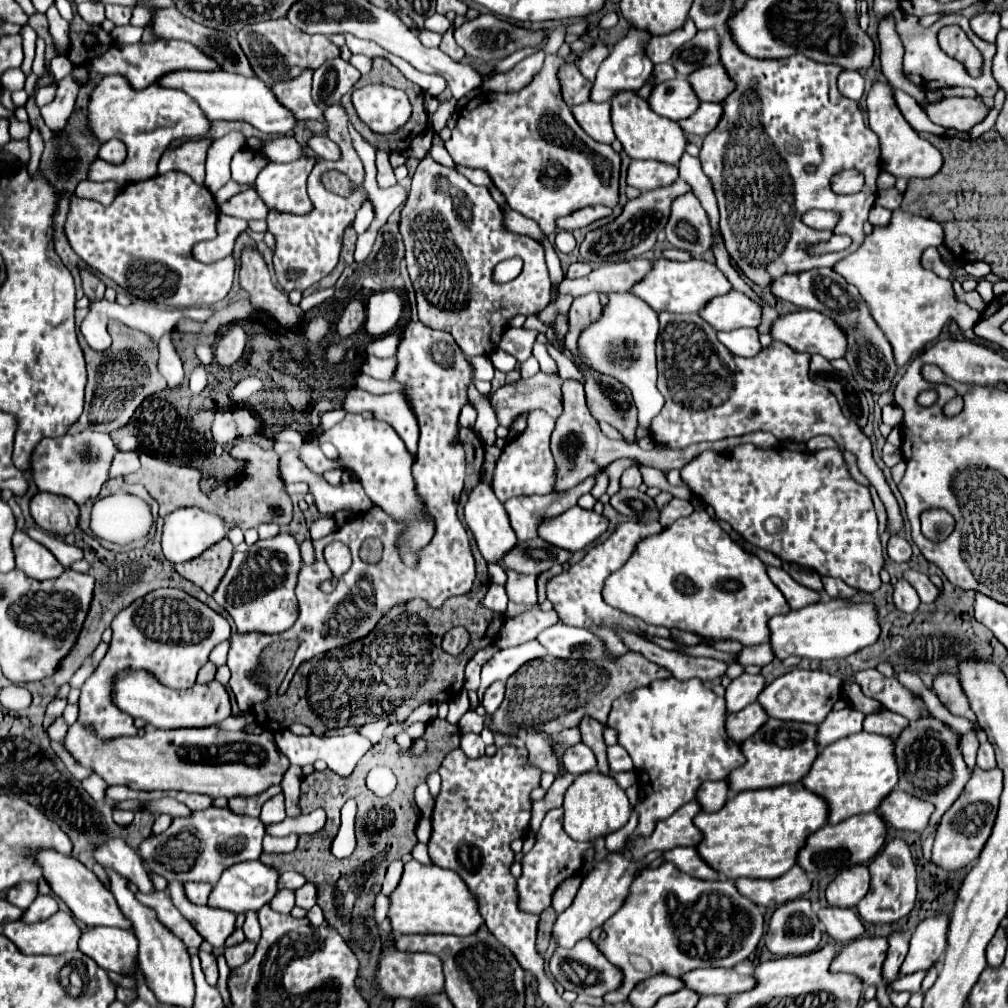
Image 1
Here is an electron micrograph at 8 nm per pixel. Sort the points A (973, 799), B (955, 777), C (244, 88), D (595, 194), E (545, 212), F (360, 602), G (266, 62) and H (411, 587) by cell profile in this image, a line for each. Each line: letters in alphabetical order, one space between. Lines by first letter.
A
B
C
D E
F H
G

